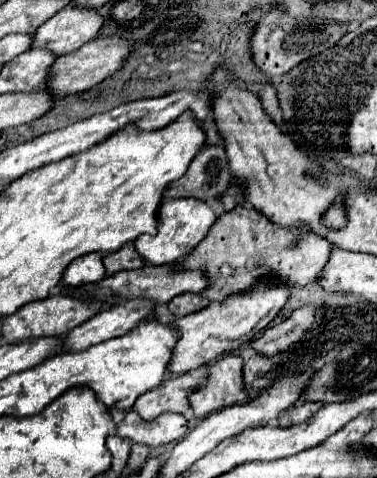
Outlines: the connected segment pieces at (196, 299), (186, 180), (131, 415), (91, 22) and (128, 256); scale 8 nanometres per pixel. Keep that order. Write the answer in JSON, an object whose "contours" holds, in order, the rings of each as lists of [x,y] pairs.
{"contours":[[[[183,293],[183,295],[177,295],[169,301],[169,311],[175,315],[175,317],[183,317],[183,315],[189,315],[189,313],[195,313],[199,309],[203,309],[209,301],[203,299],[201,295],[193,295],[193,293]]],[[[221,145],[203,147],[191,161],[187,173],[169,183],[163,191],[163,199],[175,197],[195,197],[203,201],[215,199],[227,187],[229,161]]],[[[129,411],[125,421],[117,427],[117,435],[147,447],[163,447],[183,439],[187,429],[187,419],[183,415],[163,413],[153,421],[143,421],[135,411]]],[[[67,5],[35,31],[33,47],[51,49],[57,55],[71,53],[95,39],[103,27],[103,15],[97,9],[81,9]]],[[[127,243],[119,251],[107,253],[103,257],[103,265],[107,269],[107,275],[111,275],[111,273],[123,271],[123,269],[139,269],[139,267],[145,265],[145,261],[135,251],[135,245],[133,243]]]]}

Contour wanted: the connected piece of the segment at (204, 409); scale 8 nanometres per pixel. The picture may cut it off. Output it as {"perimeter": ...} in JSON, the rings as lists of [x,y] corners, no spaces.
{"perimeter":[[[233,353],[207,363],[207,385],[189,393],[189,403],[195,417],[207,417],[221,407],[245,403],[249,399],[241,369],[243,361]]]}

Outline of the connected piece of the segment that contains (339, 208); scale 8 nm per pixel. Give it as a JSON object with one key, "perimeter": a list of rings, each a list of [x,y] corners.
{"perimeter":[[[337,199],[333,203],[333,207],[325,213],[325,225],[337,229],[345,225],[345,207],[343,207],[343,199]]]}

